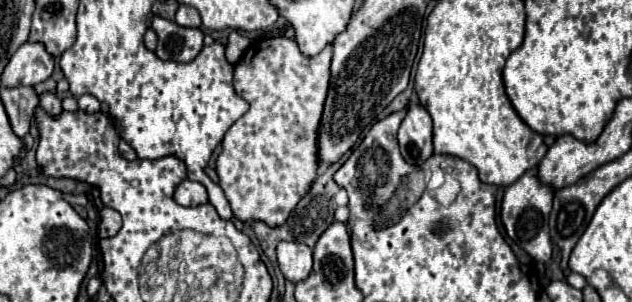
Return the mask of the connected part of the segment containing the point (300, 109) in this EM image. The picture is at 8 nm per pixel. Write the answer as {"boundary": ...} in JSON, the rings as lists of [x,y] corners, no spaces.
{"boundary":[[[285,36],[251,44],[241,62],[235,64],[235,92],[251,106],[249,112],[245,112],[225,134],[223,152],[217,158],[217,174],[221,180],[219,186],[223,188],[237,220],[261,220],[273,228],[283,226],[291,210],[309,192],[309,186],[313,186],[321,162],[317,154],[317,138],[331,78],[329,64],[331,46],[313,58],[305,58],[295,40]]]}

